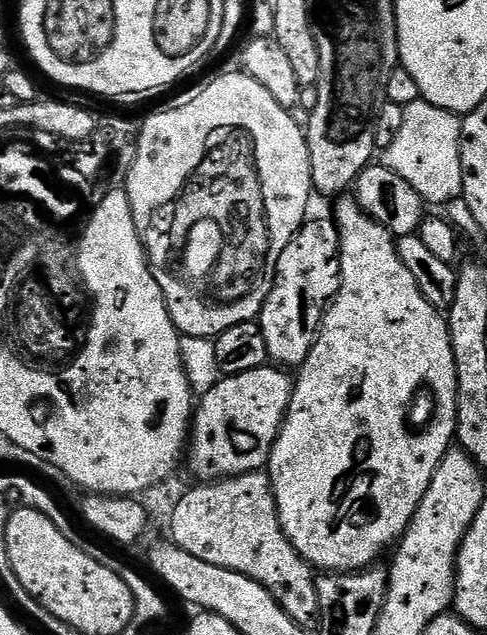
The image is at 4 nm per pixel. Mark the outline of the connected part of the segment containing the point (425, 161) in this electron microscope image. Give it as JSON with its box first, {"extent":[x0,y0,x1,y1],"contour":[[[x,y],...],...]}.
{"extent":[383,98,463,205],"contour":[[[423,98],[414,104],[403,107],[403,126],[399,126],[399,134],[395,134],[395,142],[384,149],[383,163],[385,167],[399,174],[403,182],[411,185],[421,195],[426,205],[449,204],[452,200],[460,201],[463,196],[463,162],[461,161],[461,121],[456,112],[448,112],[434,104],[428,104]]]}

